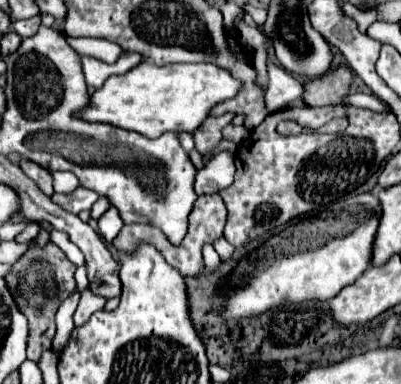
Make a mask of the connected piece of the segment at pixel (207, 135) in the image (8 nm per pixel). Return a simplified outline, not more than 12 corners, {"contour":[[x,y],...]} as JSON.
{"contour":[[235,114],[207,118],[193,132],[195,148],[207,154],[221,140],[225,128]]}

